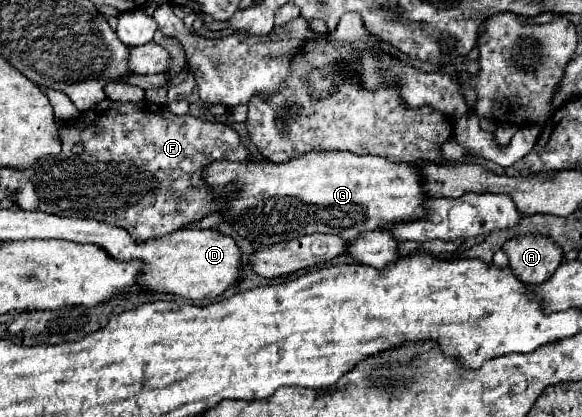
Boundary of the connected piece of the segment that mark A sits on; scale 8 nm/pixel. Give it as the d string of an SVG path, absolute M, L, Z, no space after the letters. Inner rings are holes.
M519 236L507 240L501 248L515 276L525 284L543 284L561 264L561 248L543 236Z

